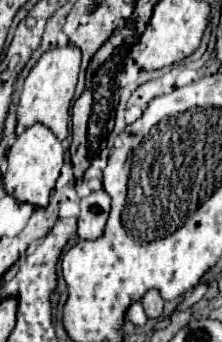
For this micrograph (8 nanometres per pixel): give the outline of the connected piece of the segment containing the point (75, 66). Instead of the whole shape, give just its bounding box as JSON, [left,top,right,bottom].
[18,46,80,140]

